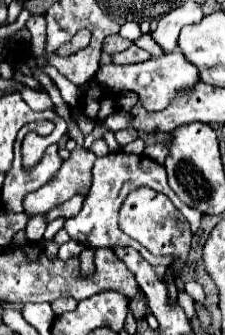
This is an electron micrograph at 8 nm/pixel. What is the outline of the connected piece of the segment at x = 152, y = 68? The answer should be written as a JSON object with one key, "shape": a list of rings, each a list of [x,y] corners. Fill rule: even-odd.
{"shape":[[[176,48],[176,52],[172,52],[172,54],[164,54],[160,58],[150,58],[148,62],[140,62],[140,64],[130,64],[130,66],[104,64],[98,68],[96,78],[102,86],[106,86],[110,90],[134,90],[136,94],[140,94],[142,108],[148,112],[154,112],[154,110],[166,108],[182,92],[188,94],[200,82],[200,68],[194,66],[192,62],[188,62],[186,56]]]}

